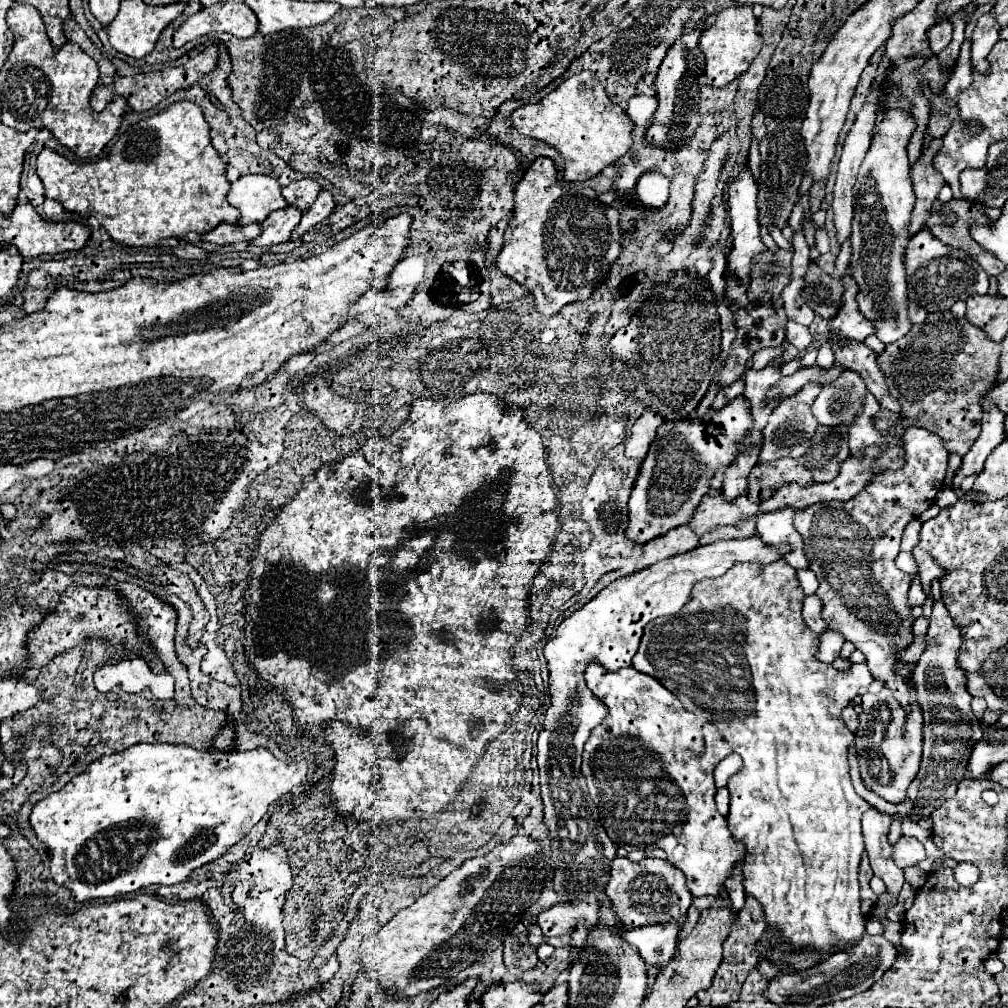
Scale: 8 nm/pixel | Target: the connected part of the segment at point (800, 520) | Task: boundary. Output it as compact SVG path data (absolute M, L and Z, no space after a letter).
M910 426L902 442L906 450L904 468L876 474L852 500L814 504L798 510L794 526L804 538L804 554L810 570L820 580L816 594L824 602L824 622L866 656L872 676L892 690L896 700L910 710L910 686L906 684L906 676L912 672L912 666L896 668L894 652L902 652L912 644L914 616L906 606L912 576L898 570L894 560L900 552L906 524L928 510L934 504L936 492L944 486L948 452L940 436L918 426Z

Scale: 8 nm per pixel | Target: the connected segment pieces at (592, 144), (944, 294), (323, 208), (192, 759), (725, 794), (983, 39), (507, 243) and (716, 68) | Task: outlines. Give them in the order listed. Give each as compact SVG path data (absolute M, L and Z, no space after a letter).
M592 72L574 74L538 104L516 108L510 118L520 134L542 140L560 152L566 162L566 182L582 182L596 176L604 166L622 158L632 146L632 124L628 114L606 96L604 86L596 80L596 76L592 76Z
M926 228L910 238L904 254L904 266L908 298L926 308L928 312L950 310L956 300L966 300L972 294L988 292L988 274L980 268L980 264L966 252L946 246L944 242L934 238Z
M322 190L322 192L318 194L316 202L310 206L310 210L302 216L300 224L294 228L290 240L298 240L298 238L300 238L302 234L306 234L312 226L316 226L318 222L322 222L324 218L328 218L328 216L332 214L332 210L334 210L334 198L332 198L332 194L330 194L328 190Z
M136 744L120 754L110 754L110 756L102 756L94 760L82 774L74 776L60 792L54 792L46 796L44 800L40 800L38 804L34 804L32 814L30 814L30 826L50 854L50 872L52 872L54 882L68 888L72 892L74 902L126 896L130 892L136 892L152 884L164 884L164 886L178 884L186 880L192 870L224 856L234 844L238 844L252 830L254 822L260 822L264 818L272 802L276 802L282 794L290 792L294 786L300 786L304 782L306 770L308 770L308 762L300 762L300 764L280 762L266 748L256 748L248 752L216 752L214 754L206 750L194 750L192 746L186 746L186 744Z
M720 788L720 790L716 792L716 806L718 806L718 812L720 812L722 816L726 816L726 812L728 812L728 800L730 800L728 788Z
M986 12L978 18L976 28L972 32L972 66L976 68L976 72L988 72L988 54L992 50L992 46L1000 40L998 38L1000 26L996 22L996 18Z
M548 158L534 160L532 166L526 170L522 180L514 188L514 216L504 232L502 252L494 258L494 266L512 280L516 280L520 286L524 286L534 296L534 308L546 316L558 312L568 302L590 298L592 290L606 280L606 274L622 248L618 210L602 204L592 188L556 184L550 186L550 178L554 174L554 162Z
M732 6L708 18L700 36L700 48L706 56L706 78L710 86L722 88L748 70L748 66L762 48L762 38L756 26L758 20L752 14L752 6Z

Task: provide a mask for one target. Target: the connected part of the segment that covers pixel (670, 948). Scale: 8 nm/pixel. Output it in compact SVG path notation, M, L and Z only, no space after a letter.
M676 920L668 924L648 924L644 928L626 930L622 936L628 944L636 946L646 964L668 964L676 956L676 944L682 926Z

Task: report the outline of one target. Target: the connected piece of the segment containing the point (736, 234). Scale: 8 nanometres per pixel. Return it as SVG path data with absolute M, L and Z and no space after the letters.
M748 164L742 166L742 172L732 180L728 186L728 212L730 212L730 224L732 224L732 252L728 256L728 268L738 276L738 282L730 280L726 286L726 296L734 302L734 308L742 308L748 304L746 290L748 290L748 274L752 268L752 258L760 252L766 250L766 246L760 240L760 224L758 224L758 206L756 206L756 196L758 196L758 184L748 170Z

